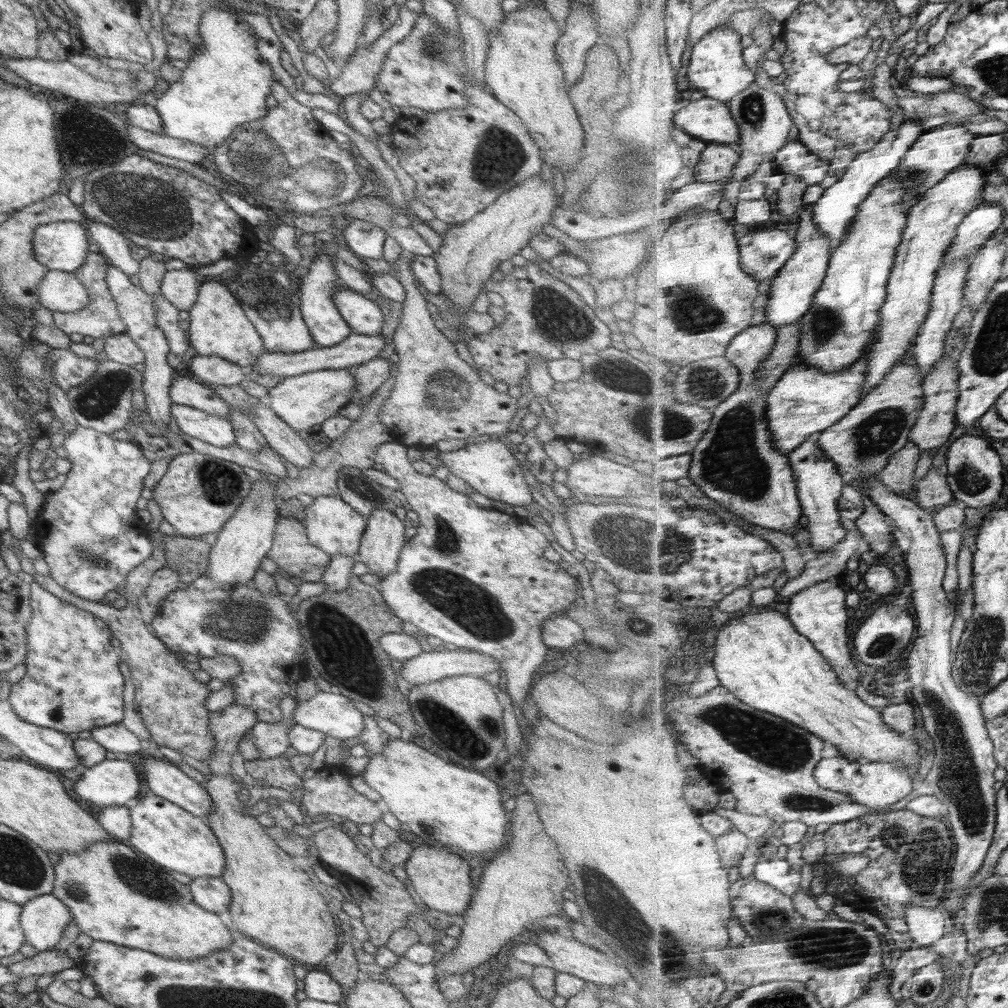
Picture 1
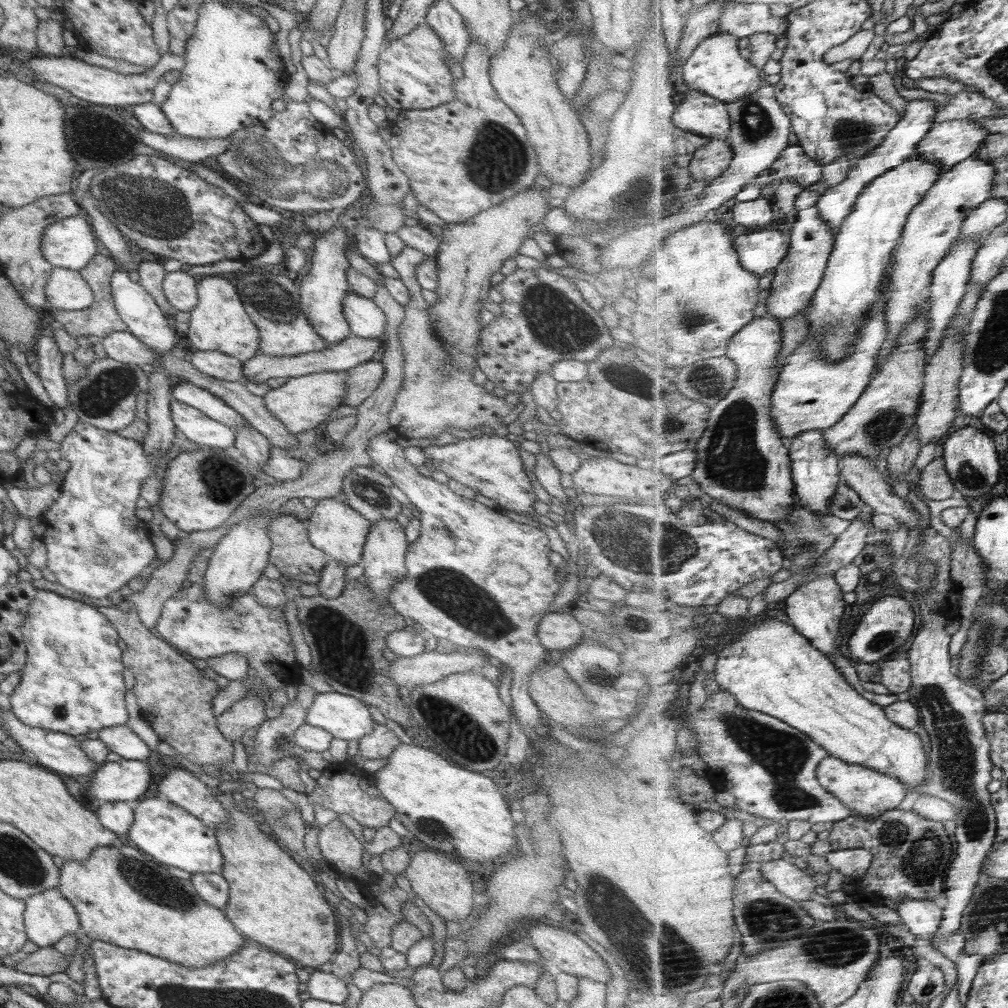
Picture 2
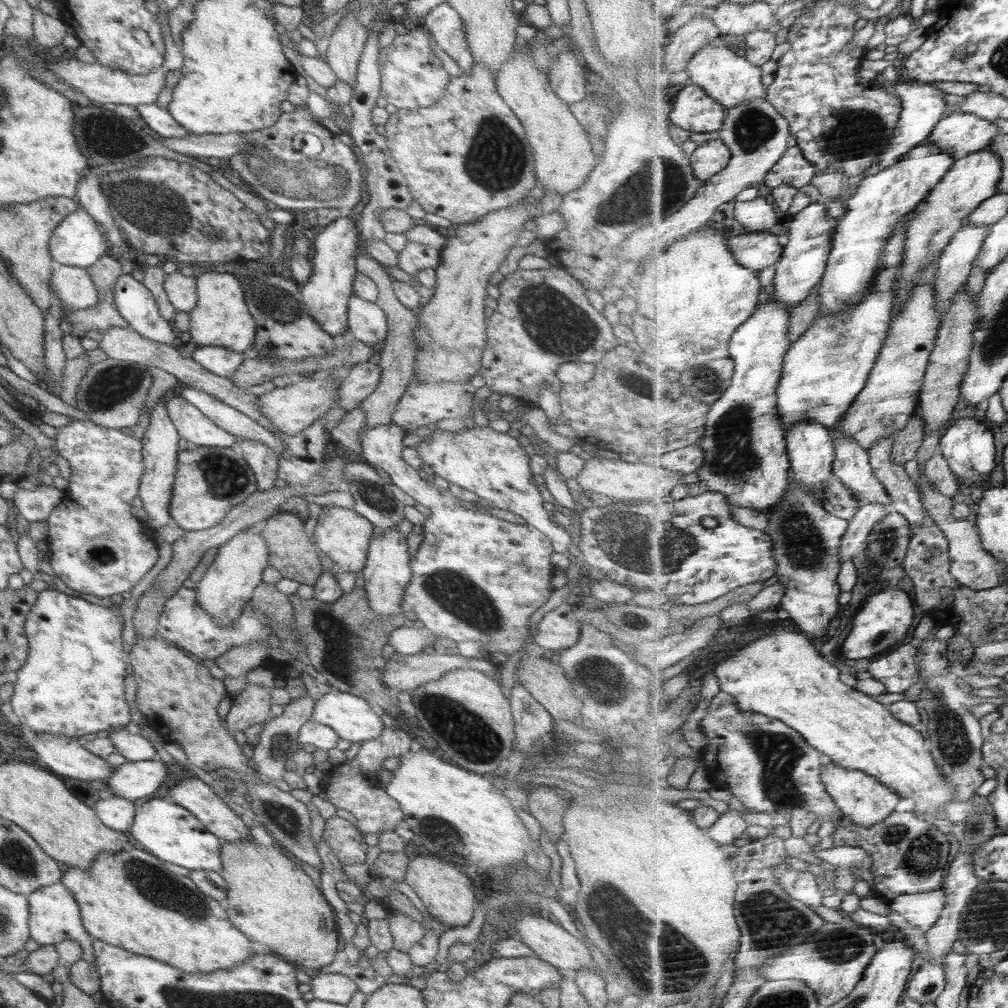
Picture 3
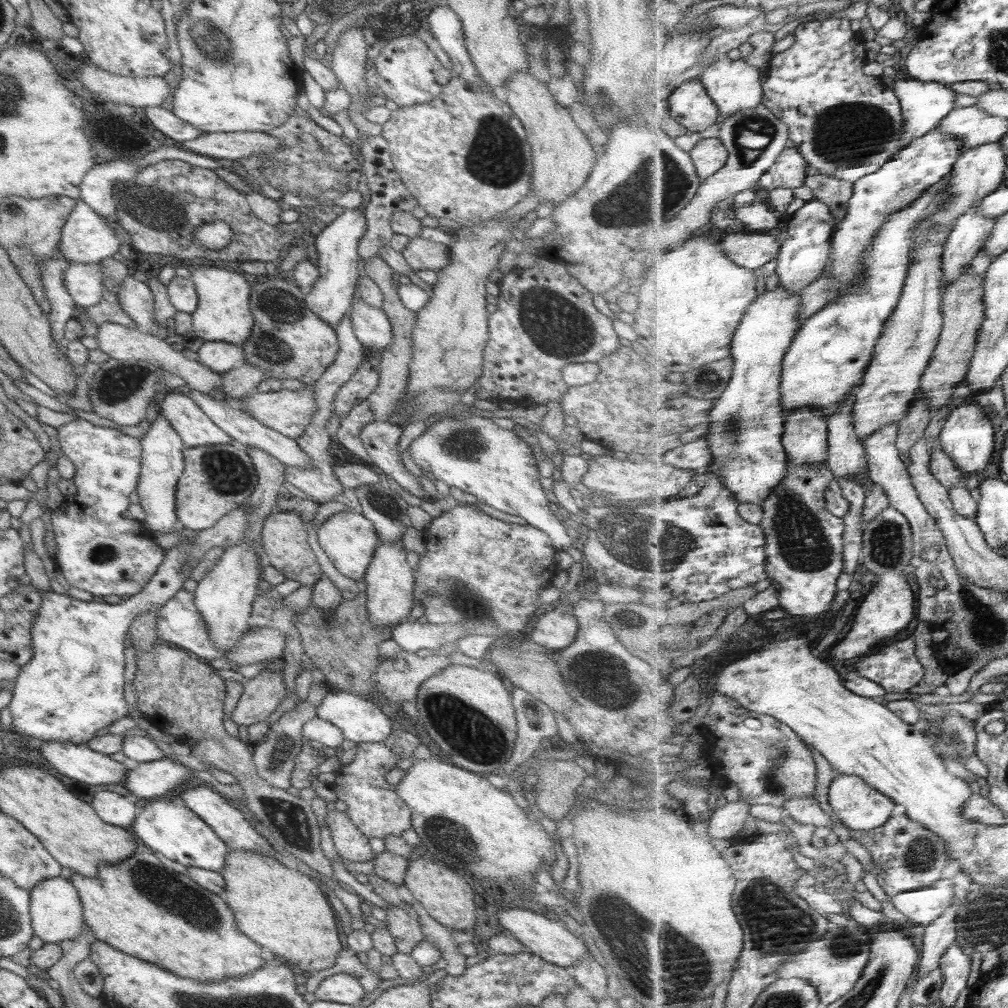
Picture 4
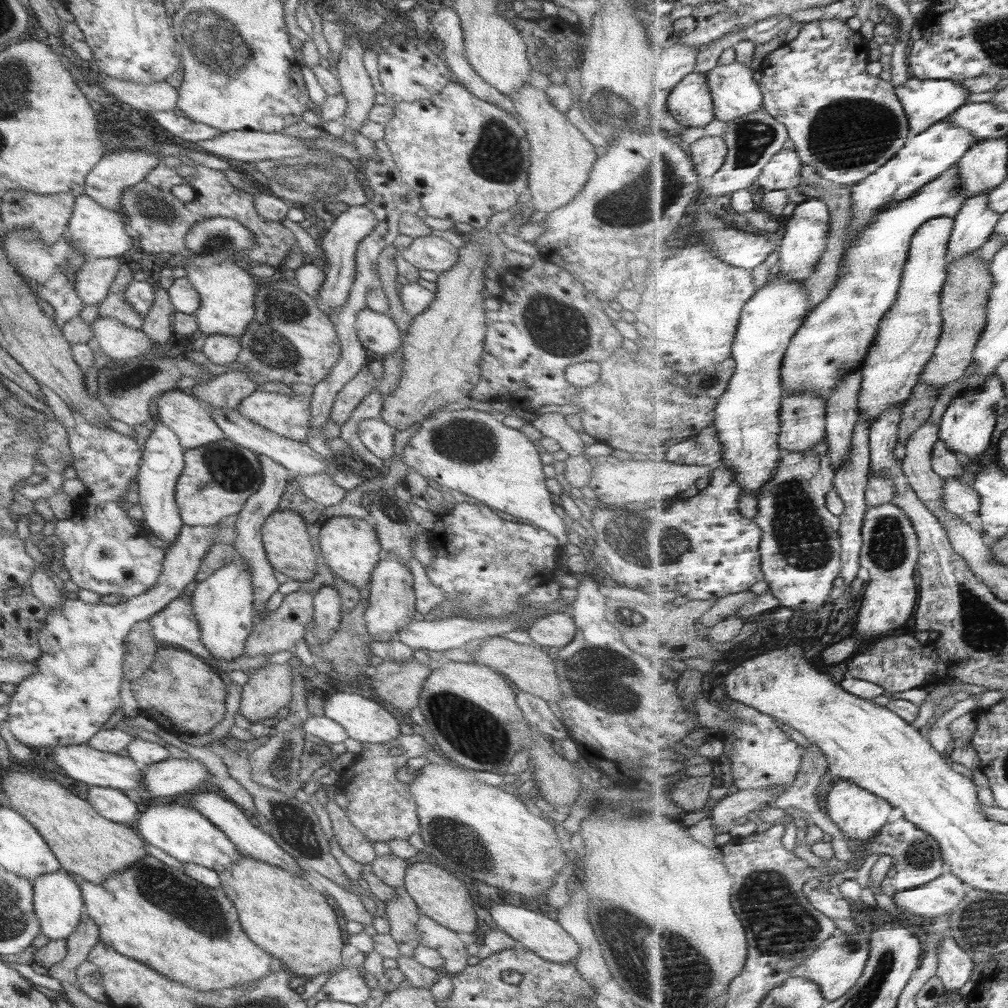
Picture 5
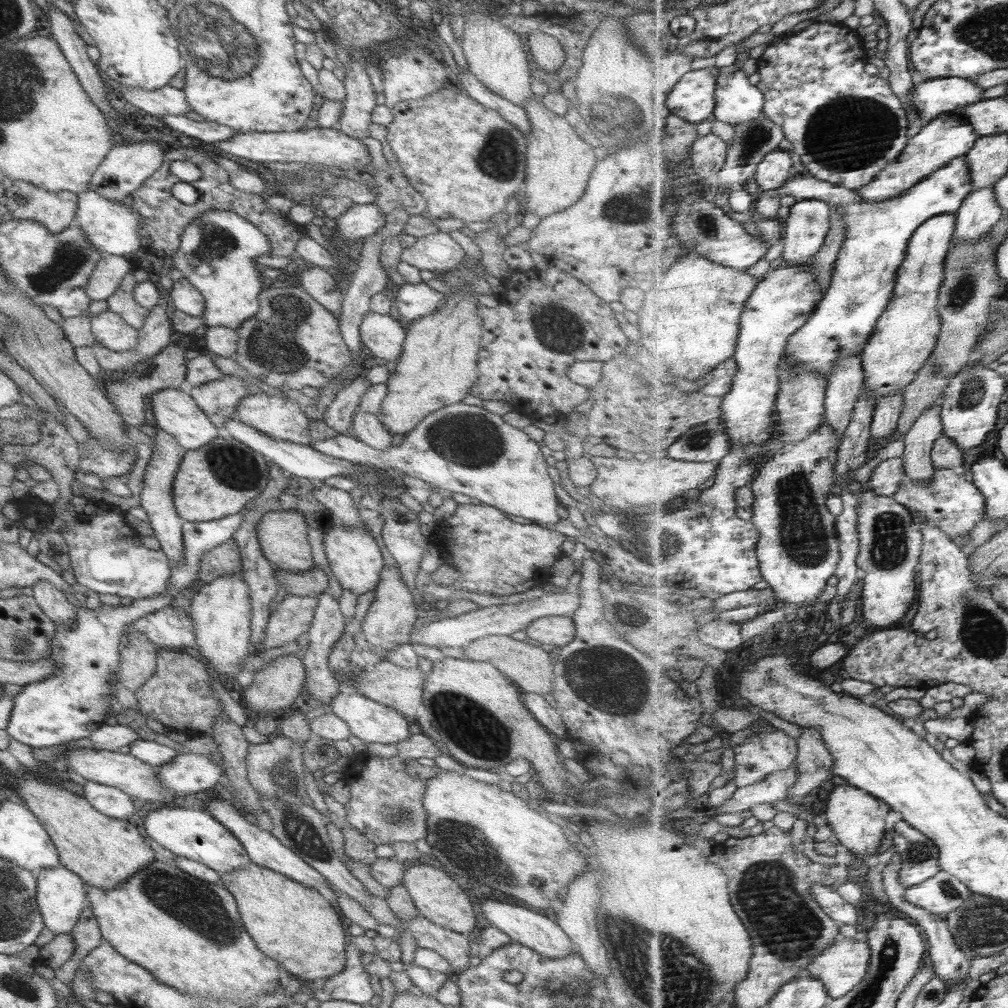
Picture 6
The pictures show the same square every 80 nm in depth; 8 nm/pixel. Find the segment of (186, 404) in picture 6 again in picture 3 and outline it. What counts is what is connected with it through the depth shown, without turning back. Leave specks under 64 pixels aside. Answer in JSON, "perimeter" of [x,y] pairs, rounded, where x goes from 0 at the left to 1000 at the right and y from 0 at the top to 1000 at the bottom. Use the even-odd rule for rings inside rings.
{"perimeter":[[[174,391],[164,395],[164,407],[180,436],[193,443],[221,443],[231,440],[232,434],[211,421],[199,408]]]}

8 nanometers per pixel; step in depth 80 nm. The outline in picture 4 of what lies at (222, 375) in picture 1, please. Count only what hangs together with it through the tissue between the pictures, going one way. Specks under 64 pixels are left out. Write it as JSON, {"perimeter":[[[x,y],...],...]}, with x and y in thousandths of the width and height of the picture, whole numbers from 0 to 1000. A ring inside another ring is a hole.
{"perimeter":[[[201,338],[194,350],[195,359],[217,373],[241,358],[240,345],[223,338]]]}

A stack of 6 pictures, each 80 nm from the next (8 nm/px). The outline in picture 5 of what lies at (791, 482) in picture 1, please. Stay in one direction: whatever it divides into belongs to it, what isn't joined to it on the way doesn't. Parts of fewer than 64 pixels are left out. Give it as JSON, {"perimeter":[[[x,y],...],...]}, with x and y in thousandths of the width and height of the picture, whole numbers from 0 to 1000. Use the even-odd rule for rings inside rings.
{"perimeter":[[[773,270],[771,276],[763,279],[755,285],[750,293],[738,304],[734,317],[734,323],[727,339],[727,357],[729,357],[729,370],[725,374],[721,387],[712,395],[710,405],[711,415],[708,422],[711,424],[714,438],[717,439],[716,458],[723,461],[732,471],[731,476],[737,487],[749,489],[767,474],[770,464],[773,462],[777,446],[774,444],[775,414],[774,407],[776,397],[782,391],[776,377],[776,364],[780,347],[787,333],[797,323],[799,316],[805,309],[804,297],[798,280],[782,277]]]}

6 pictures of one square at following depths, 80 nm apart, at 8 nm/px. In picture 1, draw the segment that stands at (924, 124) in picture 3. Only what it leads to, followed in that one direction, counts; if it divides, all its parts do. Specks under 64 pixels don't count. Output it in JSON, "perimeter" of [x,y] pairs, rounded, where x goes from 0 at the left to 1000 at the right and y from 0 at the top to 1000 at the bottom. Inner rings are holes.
{"perimeter":[[[899,119],[892,129],[885,129],[877,135],[877,139],[866,149],[850,154],[850,157],[840,167],[838,173],[823,186],[817,188],[812,199],[804,204],[807,210],[807,220],[813,224],[813,228],[825,238],[827,248],[836,240],[846,218],[852,212],[853,202],[864,193],[866,186],[873,179],[880,177],[889,169],[900,156],[900,152],[912,136],[917,133],[912,119]]]}

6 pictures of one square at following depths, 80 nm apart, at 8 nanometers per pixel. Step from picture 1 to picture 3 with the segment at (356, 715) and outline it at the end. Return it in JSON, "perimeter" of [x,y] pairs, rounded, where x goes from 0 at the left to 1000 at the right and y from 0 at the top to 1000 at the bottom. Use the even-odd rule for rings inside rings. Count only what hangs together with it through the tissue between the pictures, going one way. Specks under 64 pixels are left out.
{"perimeter":[[[322,683],[322,687],[312,695],[308,715],[325,720],[334,727],[338,734],[344,734],[346,737],[357,737],[377,730],[381,720],[375,709],[376,705],[369,702],[358,691],[350,690],[345,687],[336,687],[332,684]]]}

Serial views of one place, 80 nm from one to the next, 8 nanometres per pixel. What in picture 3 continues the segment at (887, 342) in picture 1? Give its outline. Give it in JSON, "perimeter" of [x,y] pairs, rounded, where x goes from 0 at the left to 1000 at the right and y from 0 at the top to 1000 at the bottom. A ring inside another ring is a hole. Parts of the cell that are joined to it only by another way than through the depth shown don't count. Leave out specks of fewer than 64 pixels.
{"perimeter":[[[981,146],[973,151],[965,151],[953,159],[948,159],[937,178],[922,191],[910,209],[903,214],[900,227],[898,227],[898,234],[901,236],[899,236],[897,274],[895,274],[895,281],[893,288],[891,288],[887,313],[898,307],[897,302],[898,299],[901,299],[905,286],[914,280],[911,278],[913,270],[926,259],[930,260],[936,246],[957,224],[957,219],[965,212],[966,208],[977,198],[988,193],[990,187],[992,187],[994,169],[993,157]]]}

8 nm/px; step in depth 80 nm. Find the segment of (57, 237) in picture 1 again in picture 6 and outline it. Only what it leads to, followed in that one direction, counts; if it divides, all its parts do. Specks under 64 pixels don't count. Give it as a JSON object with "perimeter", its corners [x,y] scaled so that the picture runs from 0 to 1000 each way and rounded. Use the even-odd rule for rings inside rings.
{"perimeter":[[[84,188],[75,193],[75,209],[70,223],[76,224],[80,232],[86,236],[88,244],[92,245],[99,252],[112,254],[122,254],[122,252],[132,252],[138,248],[140,238],[138,238],[138,221],[140,213],[137,213],[125,199],[114,200],[106,198],[95,190]]]}

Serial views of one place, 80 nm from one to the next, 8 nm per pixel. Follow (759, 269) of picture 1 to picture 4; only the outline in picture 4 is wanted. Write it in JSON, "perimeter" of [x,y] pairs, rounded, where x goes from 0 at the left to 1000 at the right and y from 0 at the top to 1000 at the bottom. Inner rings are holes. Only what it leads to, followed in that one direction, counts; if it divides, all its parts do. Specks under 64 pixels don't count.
{"perimeter":[[[713,229],[717,234],[711,234],[711,239],[720,253],[737,266],[750,269],[759,264],[774,252],[776,242],[771,240],[770,230],[755,230],[747,232],[744,229],[727,230],[722,232]]]}

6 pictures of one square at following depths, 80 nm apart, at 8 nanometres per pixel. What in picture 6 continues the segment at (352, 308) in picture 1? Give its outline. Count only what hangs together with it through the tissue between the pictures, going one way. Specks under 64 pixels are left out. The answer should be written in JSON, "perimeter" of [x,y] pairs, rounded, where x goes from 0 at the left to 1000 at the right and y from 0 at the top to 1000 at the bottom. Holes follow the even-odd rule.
{"perimeter":[[[365,310],[357,319],[357,341],[372,355],[383,359],[393,358],[398,349],[402,328],[401,321],[385,312]]]}

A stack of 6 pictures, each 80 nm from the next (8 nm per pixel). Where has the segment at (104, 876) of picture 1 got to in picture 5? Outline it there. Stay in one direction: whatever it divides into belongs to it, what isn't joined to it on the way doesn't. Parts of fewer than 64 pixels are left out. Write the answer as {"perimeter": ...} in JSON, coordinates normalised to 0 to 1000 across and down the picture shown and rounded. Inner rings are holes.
{"perimeter":[[[145,847],[142,851],[133,855],[126,863],[117,865],[112,869],[107,869],[100,877],[90,877],[84,873],[76,873],[75,876],[80,884],[82,894],[82,903],[86,909],[96,918],[98,934],[107,937],[116,946],[135,952],[148,960],[152,960],[156,966],[163,968],[166,972],[177,974],[186,980],[190,980],[197,984],[215,984],[222,980],[231,980],[232,978],[248,978],[258,970],[265,968],[269,963],[269,949],[259,940],[255,940],[250,933],[239,923],[231,896],[223,889],[223,886],[217,881],[205,881],[205,885],[197,883],[197,877],[189,871],[186,871],[182,865],[168,861],[160,855],[156,855],[153,850]]]}

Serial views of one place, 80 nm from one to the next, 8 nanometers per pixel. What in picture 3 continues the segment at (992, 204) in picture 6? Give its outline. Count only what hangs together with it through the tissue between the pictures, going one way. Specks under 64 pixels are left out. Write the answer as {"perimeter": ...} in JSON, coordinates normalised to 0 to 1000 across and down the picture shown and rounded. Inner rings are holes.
{"perimeter":[[[960,218],[957,220],[957,224],[936,246],[929,260],[930,272],[926,284],[931,292],[930,306],[935,317],[944,301],[944,296],[951,289],[955,289],[976,238],[982,231],[979,224],[969,224]]]}

